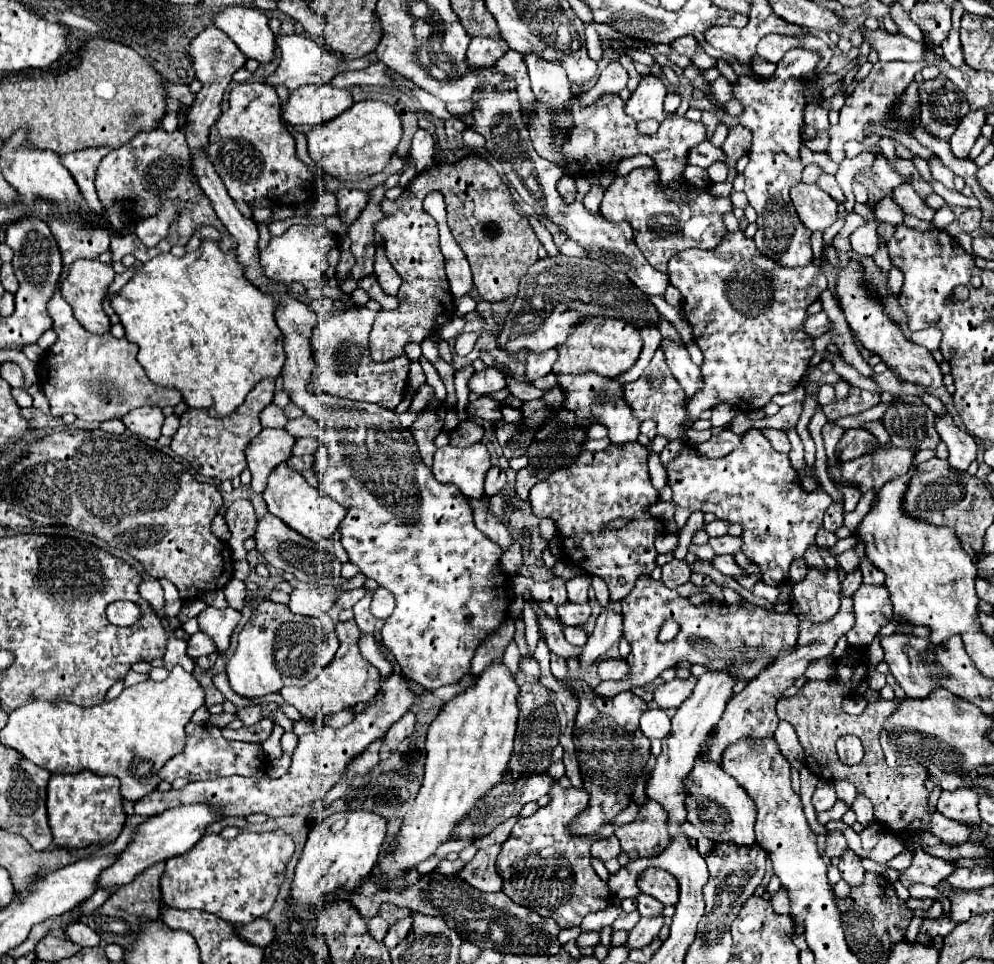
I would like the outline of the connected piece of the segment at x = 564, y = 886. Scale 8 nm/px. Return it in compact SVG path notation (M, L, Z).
M559 783L553 785L549 791L549 805L541 807L531 817L519 819L511 831L511 837L501 845L501 853L497 857L497 871L503 879L503 893L517 905L523 905L539 915L551 917L559 923L561 929L569 929L573 925L579 925L583 917L591 911L601 911L611 903L611 893L605 881L597 877L597 873L591 867L591 841L593 837L571 837L567 833L573 819L587 809L589 795L587 791L577 789L563 789Z

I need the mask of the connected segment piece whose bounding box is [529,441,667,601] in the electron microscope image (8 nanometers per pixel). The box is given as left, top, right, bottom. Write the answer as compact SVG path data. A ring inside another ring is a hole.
M633 441L633 445L621 445L621 449L617 449L617 445L611 445L605 451L583 451L571 467L551 473L545 481L533 485L529 493L533 515L537 519L549 517L557 525L561 549L563 555L567 557L563 561L573 563L589 577L593 575L601 577L609 587L611 601L623 601L623 597L627 597L629 591L633 589L635 581L641 575L649 575L657 567L655 557L659 553L655 549L655 539L667 533L665 521L649 513L649 507L659 501L659 491L651 485L647 457L649 457L649 449L637 441ZM615 519L635 521L635 529L607 529L605 525ZM619 579L623 579L625 583L621 585Z

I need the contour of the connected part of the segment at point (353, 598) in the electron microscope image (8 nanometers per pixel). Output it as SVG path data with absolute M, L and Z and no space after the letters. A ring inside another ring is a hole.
M351 589L351 591L341 591L339 595L337 595L337 601L335 601L335 605L339 607L339 609L351 609L361 597L365 595L365 589Z

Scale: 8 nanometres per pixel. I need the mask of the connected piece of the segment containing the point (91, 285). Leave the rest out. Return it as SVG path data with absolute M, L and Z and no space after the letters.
M77 259L71 263L69 275L61 285L61 293L63 293L65 301L73 307L75 319L91 333L103 335L103 333L109 333L109 329L111 329L111 321L103 311L103 299L107 297L109 285L113 283L113 277L115 277L115 271L111 265L101 263L97 259Z

